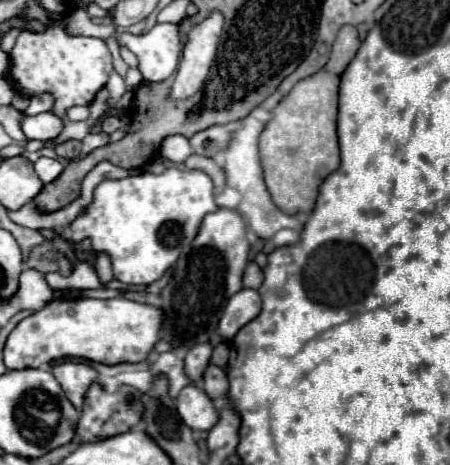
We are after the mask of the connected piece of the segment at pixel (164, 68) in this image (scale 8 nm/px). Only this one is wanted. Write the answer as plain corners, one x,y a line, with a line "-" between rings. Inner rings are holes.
156,23
148,33
116,33
120,47
128,47
138,57
138,69
146,81
168,79
180,61
182,39
176,23

